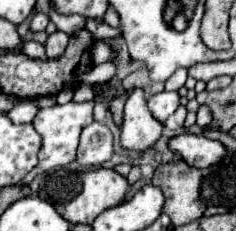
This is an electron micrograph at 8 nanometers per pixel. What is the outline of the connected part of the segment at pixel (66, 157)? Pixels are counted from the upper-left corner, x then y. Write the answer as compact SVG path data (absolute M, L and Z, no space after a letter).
M95 100L89 102L67 102L67 104L53 104L49 108L41 108L37 116L33 118L33 128L41 136L41 150L39 150L39 162L37 166L25 176L23 184L29 184L37 174L47 172L55 166L65 166L75 160L77 144L79 144L79 134L85 126L93 122L93 106Z

